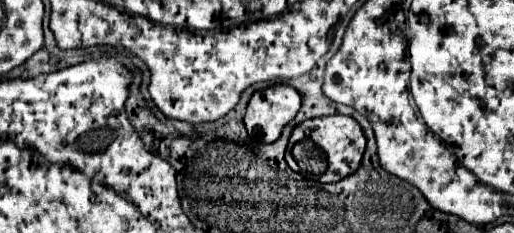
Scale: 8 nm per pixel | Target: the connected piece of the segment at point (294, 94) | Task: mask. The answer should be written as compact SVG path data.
M275 84L257 90L245 110L245 128L255 142L275 142L299 108L301 96L293 86Z

